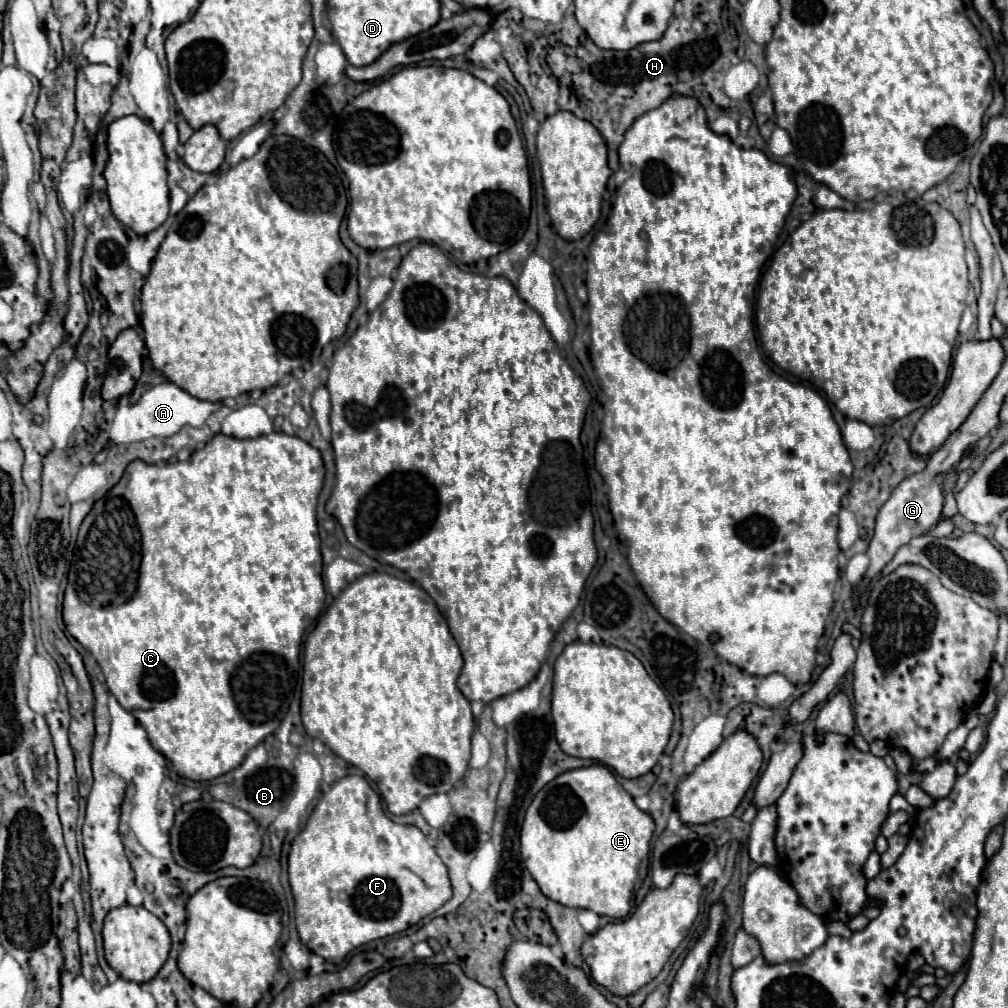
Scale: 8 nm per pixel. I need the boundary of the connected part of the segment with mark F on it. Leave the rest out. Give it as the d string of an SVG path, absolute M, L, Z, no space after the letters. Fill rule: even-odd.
M344 776L336 780L316 804L306 826L292 840L288 854L288 876L296 900L296 928L302 944L324 960L342 964L358 946L398 934L446 904L452 896L452 886L448 870L436 854L437 840L426 840L416 826L392 822L366 778Z

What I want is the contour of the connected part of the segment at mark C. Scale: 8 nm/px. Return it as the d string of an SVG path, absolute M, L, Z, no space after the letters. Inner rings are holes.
M284 432L258 436L256 440L240 440L216 434L202 450L192 452L186 462L172 462L164 466L134 460L128 464L122 480L98 500L80 526L74 548L74 558L68 572L66 600L66 630L96 658L106 678L108 690L116 696L120 706L128 710L148 732L152 746L162 752L174 772L190 780L214 780L238 768L256 744L270 736L288 712L294 684L301 671L300 650L306 628L314 622L324 606L322 584L322 556L320 536L316 524L316 500L324 482L322 456L308 442ZM134 532L140 534L140 546L134 548Z

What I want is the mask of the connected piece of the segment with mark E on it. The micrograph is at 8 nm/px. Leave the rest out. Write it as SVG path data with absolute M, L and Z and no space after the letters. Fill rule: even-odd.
M602 764L568 770L556 776L534 796L520 830L520 852L526 870L532 874L542 894L568 908L588 908L600 916L624 918L630 912L630 896L638 882L640 868L649 868L650 840L654 820L642 812L632 796L616 782Z

